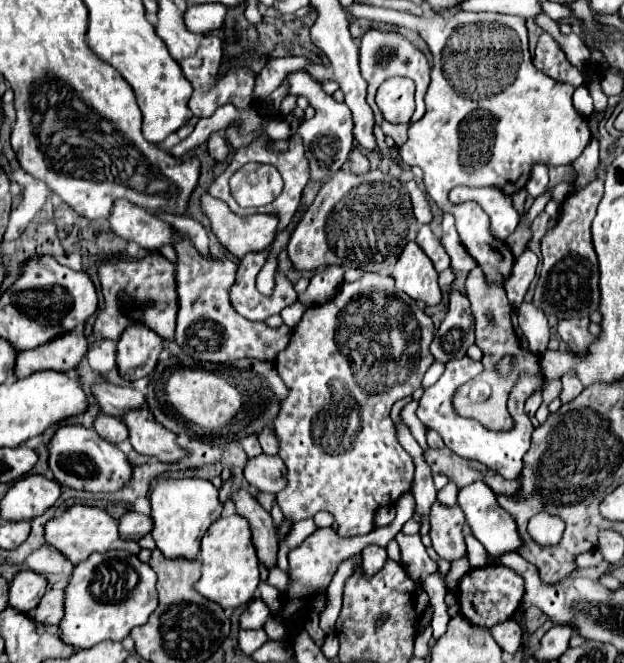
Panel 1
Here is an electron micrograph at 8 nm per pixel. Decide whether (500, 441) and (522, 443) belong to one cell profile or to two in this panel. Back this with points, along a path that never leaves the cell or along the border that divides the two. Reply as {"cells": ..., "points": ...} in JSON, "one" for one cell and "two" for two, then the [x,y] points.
{"cells":"one","points":[[511,443]]}

